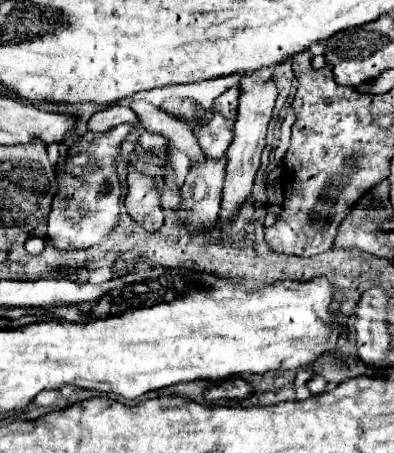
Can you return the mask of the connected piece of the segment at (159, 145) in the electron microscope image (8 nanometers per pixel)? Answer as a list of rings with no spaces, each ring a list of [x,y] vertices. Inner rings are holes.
[[[144,128],[140,130],[138,144],[140,144],[142,148],[146,148],[146,150],[152,150],[152,152],[158,154],[160,158],[164,158],[164,154],[166,154],[166,140],[164,140],[164,136],[152,134],[152,132],[144,130]]]

